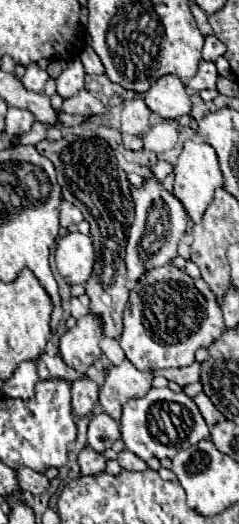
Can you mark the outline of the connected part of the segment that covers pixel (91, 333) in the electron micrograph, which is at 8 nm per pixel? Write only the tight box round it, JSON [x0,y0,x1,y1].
[60,316,102,372]

